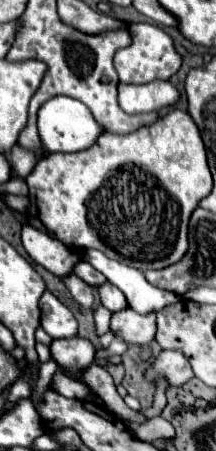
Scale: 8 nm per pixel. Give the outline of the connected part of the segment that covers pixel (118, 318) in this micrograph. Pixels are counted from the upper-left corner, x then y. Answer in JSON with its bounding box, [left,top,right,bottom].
[111,308,155,348]

